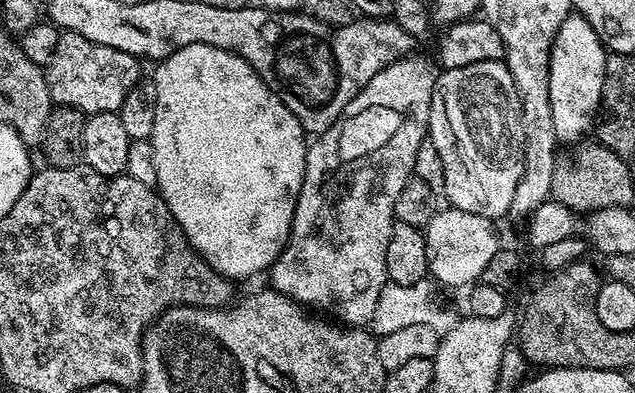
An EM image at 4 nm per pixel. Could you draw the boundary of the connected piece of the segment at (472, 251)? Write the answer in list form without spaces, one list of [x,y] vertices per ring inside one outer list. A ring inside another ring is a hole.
[[[444,207],[437,210],[424,229],[429,274],[441,285],[468,287],[475,284],[494,253],[502,247],[495,222],[483,215]]]

